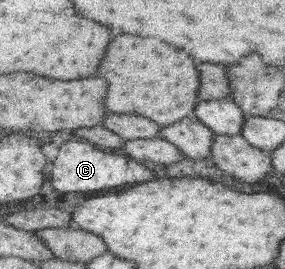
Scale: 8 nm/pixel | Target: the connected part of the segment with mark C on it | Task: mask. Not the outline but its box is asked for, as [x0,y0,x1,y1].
[51,141,161,192]

